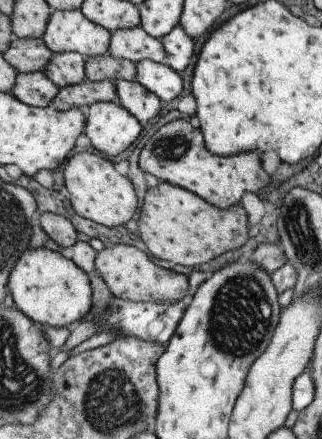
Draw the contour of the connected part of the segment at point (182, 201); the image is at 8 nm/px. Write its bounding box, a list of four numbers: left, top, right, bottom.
[138,181,249,266]

